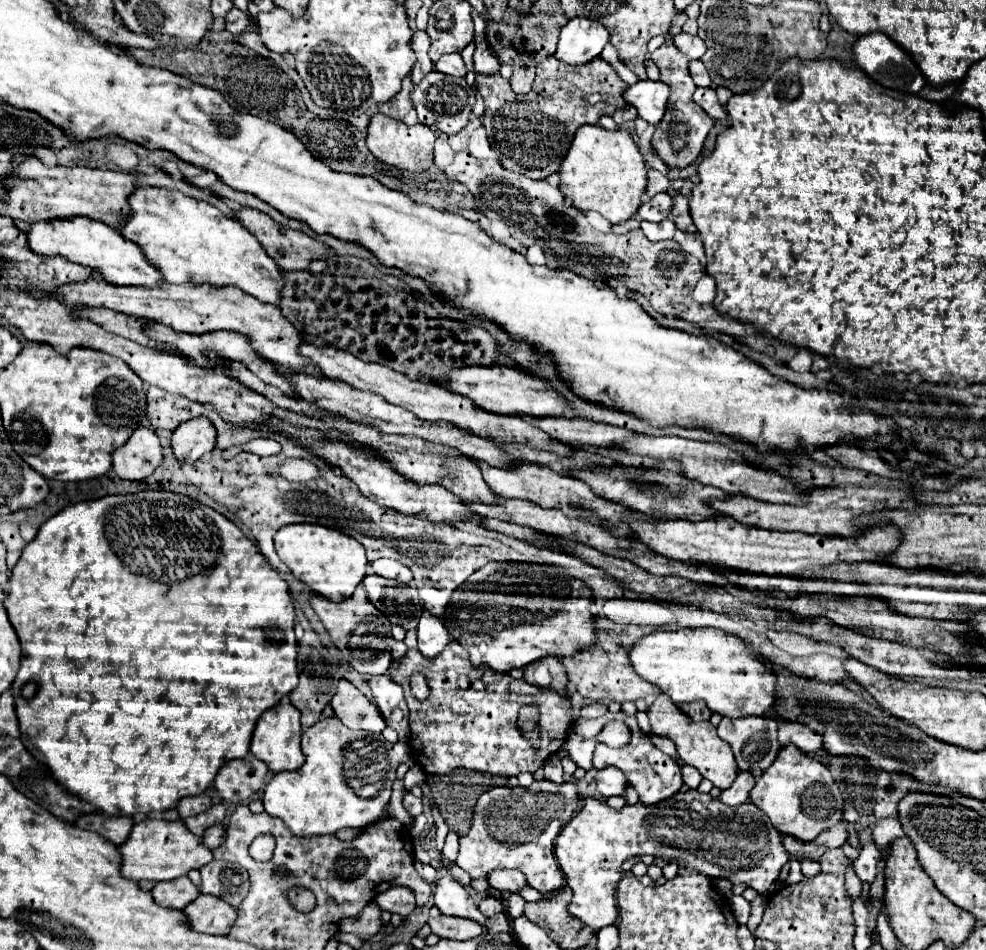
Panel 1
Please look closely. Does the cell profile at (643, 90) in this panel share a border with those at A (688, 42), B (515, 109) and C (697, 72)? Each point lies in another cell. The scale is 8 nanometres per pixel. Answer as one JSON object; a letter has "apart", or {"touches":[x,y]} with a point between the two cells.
{"A":"apart","B":{"touches":[623,97]},"C":"apart"}

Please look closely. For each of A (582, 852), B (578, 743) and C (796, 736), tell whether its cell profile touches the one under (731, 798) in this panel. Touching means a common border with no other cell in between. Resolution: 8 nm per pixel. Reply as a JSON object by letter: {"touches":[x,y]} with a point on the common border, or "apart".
{"A":{"touches":[731,805]},"B":"apart","C":"apart"}

